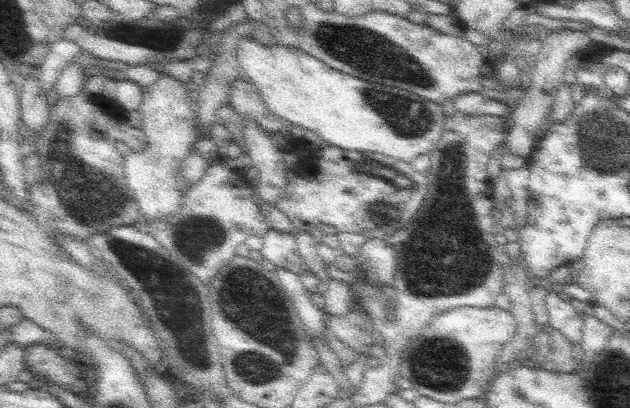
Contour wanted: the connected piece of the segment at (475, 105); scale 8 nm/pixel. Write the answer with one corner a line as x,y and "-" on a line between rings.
468,92
468,94
454,98
454,110
460,110
468,116
488,114
488,116
496,116
496,118
504,118
504,120
508,120
512,114
512,108
508,108
500,100
490,100
490,98
482,96
480,92

